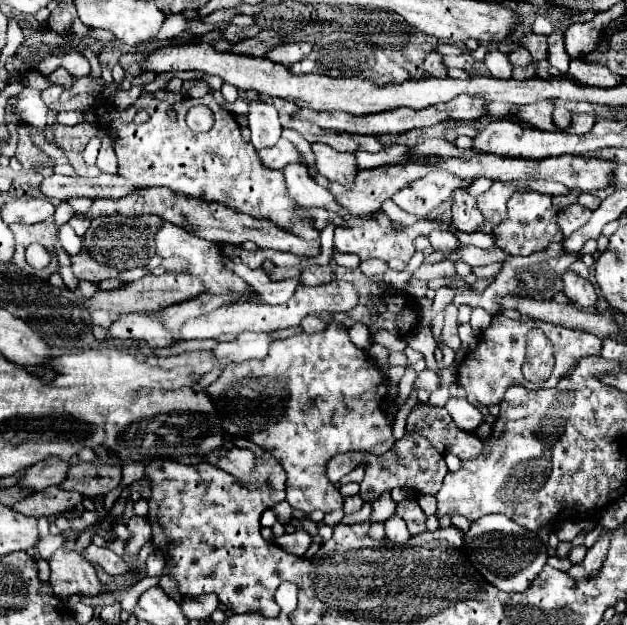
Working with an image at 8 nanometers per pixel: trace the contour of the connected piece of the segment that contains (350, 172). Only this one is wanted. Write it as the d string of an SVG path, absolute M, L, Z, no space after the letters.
M313 143L311 145L315 153L315 169L327 177L329 181L335 181L339 185L353 185L353 177L357 175L357 167L353 165L351 153L339 153L327 143Z

